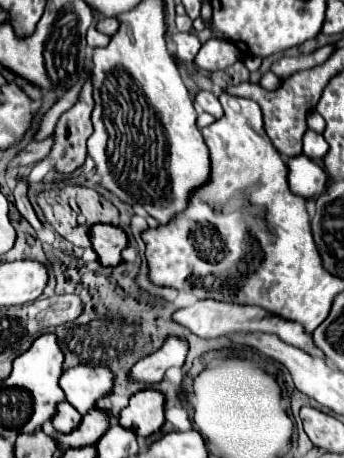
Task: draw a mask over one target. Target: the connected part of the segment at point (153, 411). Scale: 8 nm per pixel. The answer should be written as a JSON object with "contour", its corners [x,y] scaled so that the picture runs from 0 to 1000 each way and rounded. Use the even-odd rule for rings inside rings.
{"contour":[[[404,852],[381,865],[375,886],[346,904],[346,926],[387,939],[398,952],[439,952],[480,926],[480,865],[456,852]]]}

